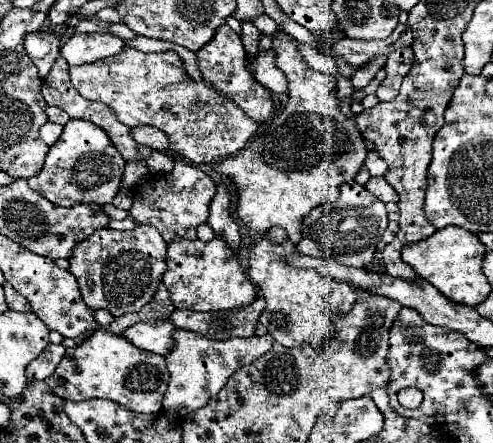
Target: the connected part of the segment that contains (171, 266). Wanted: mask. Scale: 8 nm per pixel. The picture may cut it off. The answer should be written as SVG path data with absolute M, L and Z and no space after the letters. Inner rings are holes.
M215 236L211 242L203 242L199 238L169 242L165 262L167 272L163 274L163 284L171 292L175 308L189 308L195 312L231 310L251 304L257 298L255 284L247 278L247 272L241 268L237 254L221 236Z

